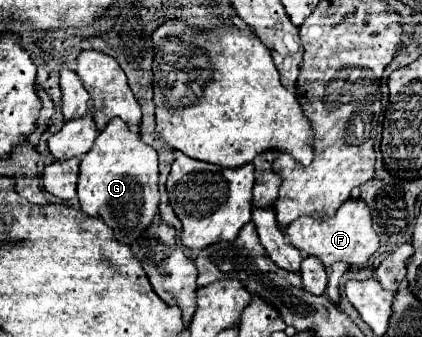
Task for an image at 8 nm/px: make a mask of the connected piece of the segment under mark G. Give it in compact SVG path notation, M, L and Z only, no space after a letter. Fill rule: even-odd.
M112 119L108 127L96 137L92 149L82 157L78 177L78 199L80 209L102 219L114 229L114 237L132 247L142 233L152 225L158 213L158 157L156 151L142 143L140 135L134 133L122 119Z

